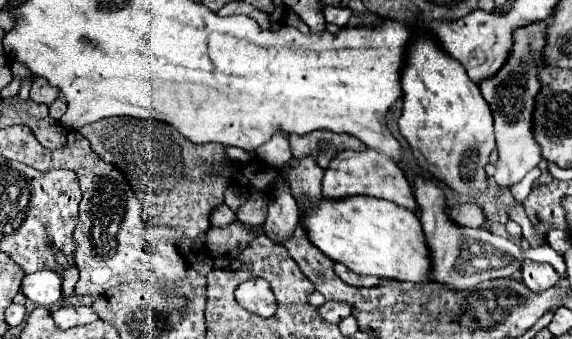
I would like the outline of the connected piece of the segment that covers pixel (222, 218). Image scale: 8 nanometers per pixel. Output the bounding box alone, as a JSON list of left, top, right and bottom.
[211,205,235,227]

